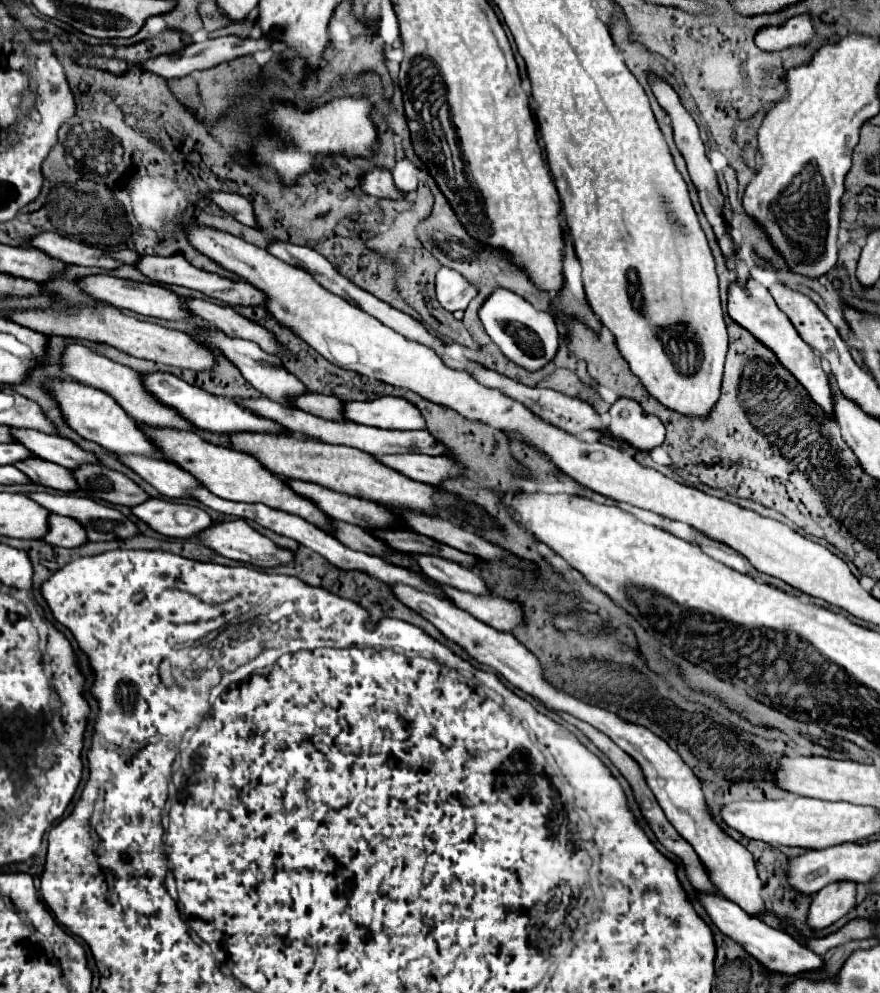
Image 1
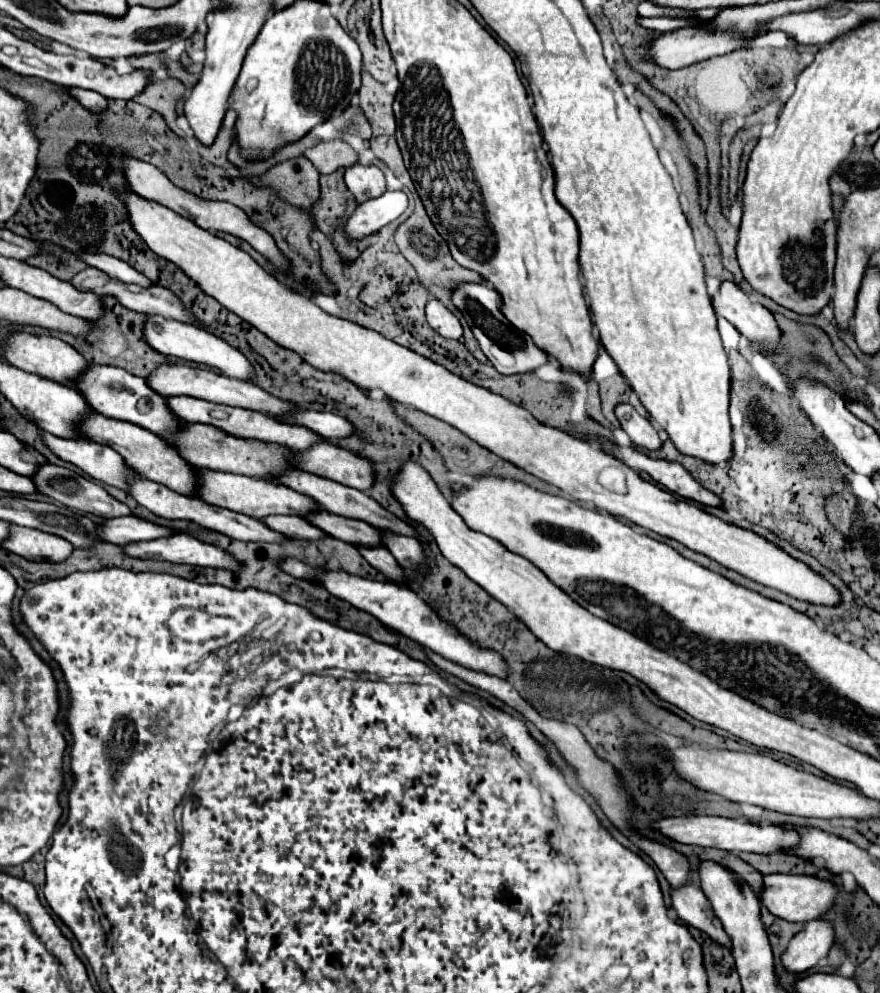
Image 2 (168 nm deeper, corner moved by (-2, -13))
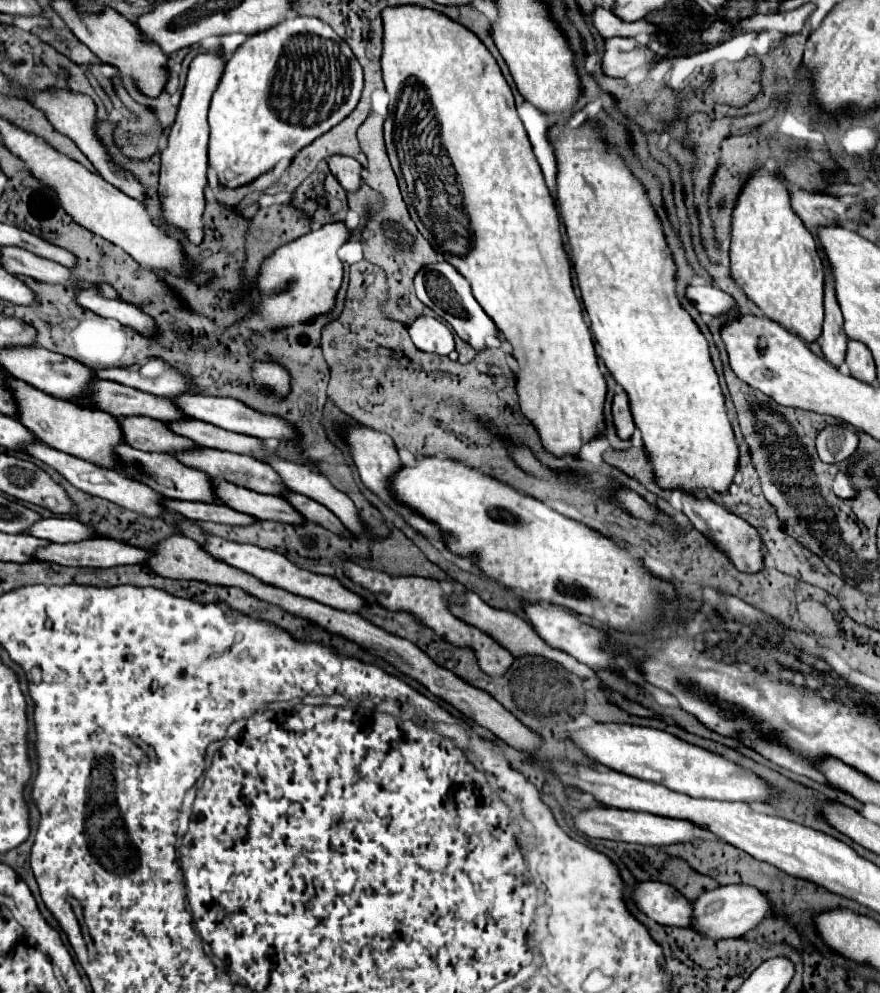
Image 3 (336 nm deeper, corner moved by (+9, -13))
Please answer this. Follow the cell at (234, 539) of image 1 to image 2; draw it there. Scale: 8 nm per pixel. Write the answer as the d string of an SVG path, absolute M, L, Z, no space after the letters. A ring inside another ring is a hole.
M184 533L152 541L128 543L122 547L122 551L124 555L134 559L162 559L170 563L186 563L200 567L230 567L232 571L236 571L238 567L238 561L232 559L232 555L224 549L206 545Z

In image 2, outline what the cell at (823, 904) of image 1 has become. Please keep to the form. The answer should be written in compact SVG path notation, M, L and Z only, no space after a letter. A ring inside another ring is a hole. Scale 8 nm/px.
M814 919L806 923L806 931L800 931L782 953L782 967L788 973L804 973L824 959L834 943L834 929L830 921Z

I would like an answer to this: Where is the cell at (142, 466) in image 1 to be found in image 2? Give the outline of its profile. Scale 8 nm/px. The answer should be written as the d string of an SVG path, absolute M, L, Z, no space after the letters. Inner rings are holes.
M40 431L40 439L58 459L76 465L92 479L124 489L124 479L138 477L132 469L124 467L120 455L116 455L116 451L112 451L110 447L100 447L98 443L86 439L56 437L46 431Z

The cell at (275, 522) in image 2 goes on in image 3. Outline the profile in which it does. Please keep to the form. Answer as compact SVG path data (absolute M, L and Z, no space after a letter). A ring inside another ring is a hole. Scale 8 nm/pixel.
M167 501L169 509L185 515L187 519L195 521L215 521L225 525L249 525L257 523L259 519L253 519L251 515L241 515L239 511L233 511L231 507L225 507L221 503L199 503L199 501Z

